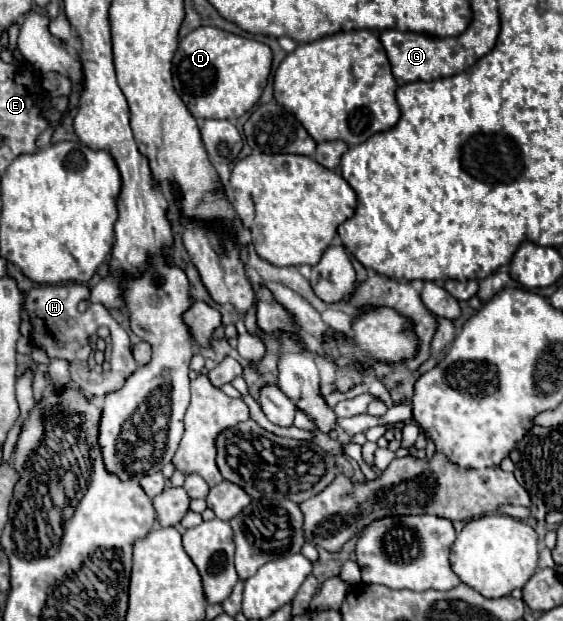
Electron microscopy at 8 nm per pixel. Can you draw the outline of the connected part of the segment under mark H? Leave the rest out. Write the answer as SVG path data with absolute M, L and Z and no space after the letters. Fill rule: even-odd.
M69 282L69 284L45 284L45 286L33 286L27 296L23 308L29 314L31 320L31 344L39 350L43 350L49 358L61 358L69 362L71 378L79 384L83 392L91 392L97 400L101 400L105 394L119 390L125 380L137 370L137 362L133 360L131 348L129 348L129 336L127 332L115 322L115 318L109 314L109 310L101 304L89 302L85 312L79 312L79 302L89 302L89 288L85 284ZM107 326L111 332L111 358L107 366L97 366L93 360L93 348L91 338L95 332Z

